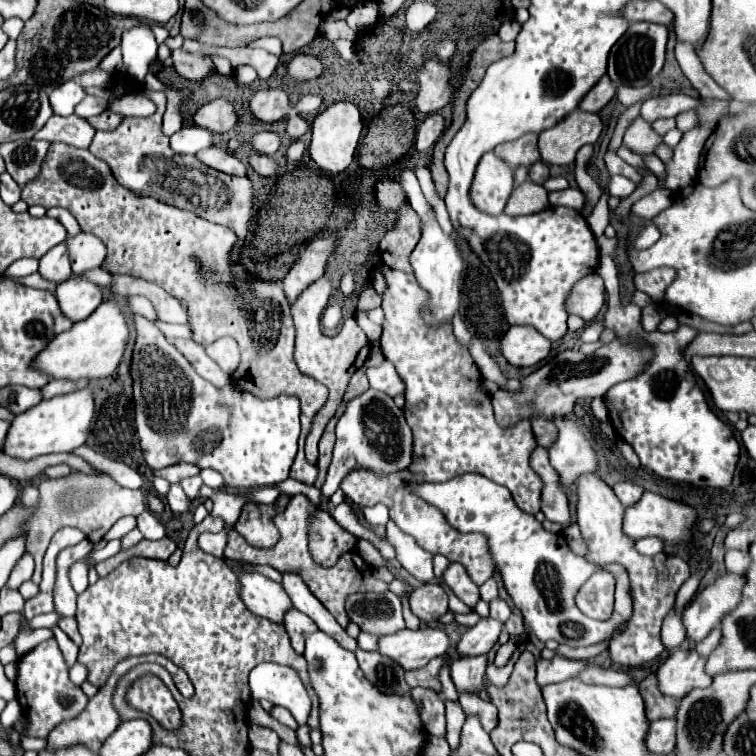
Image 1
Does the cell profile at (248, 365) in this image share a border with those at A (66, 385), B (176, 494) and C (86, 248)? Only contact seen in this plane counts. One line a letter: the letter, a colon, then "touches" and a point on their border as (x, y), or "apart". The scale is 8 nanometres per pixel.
A: apart
B: apart
C: touches (101, 242)

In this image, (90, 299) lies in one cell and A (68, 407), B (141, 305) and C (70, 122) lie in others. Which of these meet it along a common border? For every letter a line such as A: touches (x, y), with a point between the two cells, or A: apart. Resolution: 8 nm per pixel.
A: apart
B: apart
C: apart

